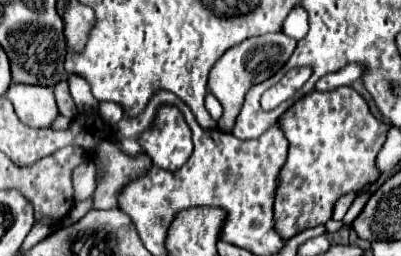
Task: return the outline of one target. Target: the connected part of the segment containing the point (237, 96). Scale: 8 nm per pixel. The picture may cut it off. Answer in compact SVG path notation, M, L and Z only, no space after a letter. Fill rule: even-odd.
M284 32L278 34L264 34L264 36L256 36L256 38L248 38L242 44L230 48L210 70L210 80L208 80L208 88L210 92L220 100L224 114L218 120L218 128L222 132L232 132L234 124L236 124L236 116L240 114L240 108L244 104L244 96L250 90L250 86L260 84L264 80L268 80L270 76L274 76L290 58L290 54L296 48L296 40L288 38Z

